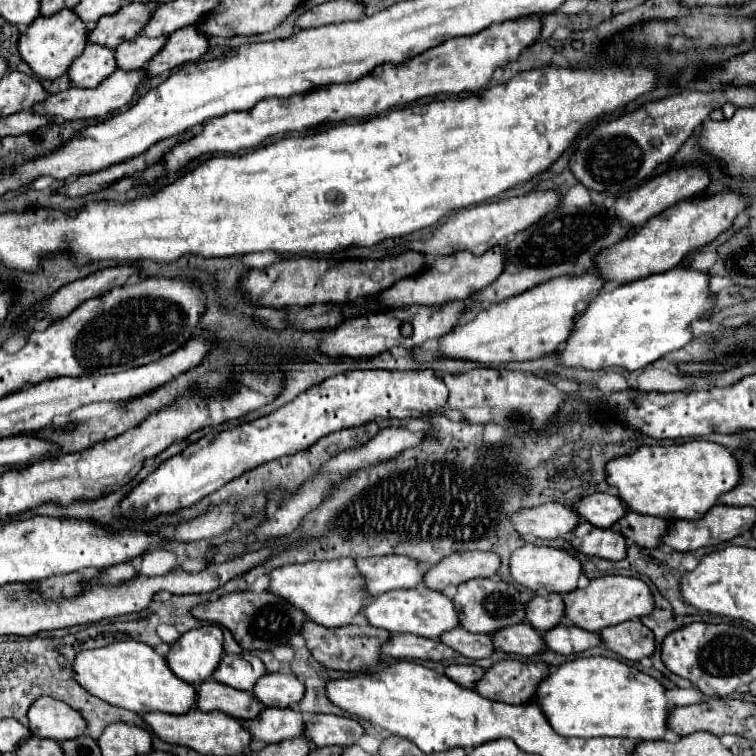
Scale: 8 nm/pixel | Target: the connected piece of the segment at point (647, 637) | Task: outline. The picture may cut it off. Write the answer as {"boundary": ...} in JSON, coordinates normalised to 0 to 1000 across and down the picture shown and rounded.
{"boundary":[[[835,819],[813,829],[795,832],[792,843],[806,861],[816,864],[829,874],[845,874],[866,861],[864,837],[845,819]]]}

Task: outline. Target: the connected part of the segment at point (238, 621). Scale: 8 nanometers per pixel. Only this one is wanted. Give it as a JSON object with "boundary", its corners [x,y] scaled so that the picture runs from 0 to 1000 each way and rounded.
{"boundary":[[[348,782],[348,784],[303,784],[290,790],[282,798],[269,798],[253,806],[253,813],[258,819],[284,824],[292,829],[300,829],[311,848],[324,858],[324,861],[345,861],[345,858],[361,858],[364,853],[374,853],[382,848],[382,840],[396,837],[398,824],[403,821],[403,813],[390,806],[385,798],[374,795],[372,790]]]}

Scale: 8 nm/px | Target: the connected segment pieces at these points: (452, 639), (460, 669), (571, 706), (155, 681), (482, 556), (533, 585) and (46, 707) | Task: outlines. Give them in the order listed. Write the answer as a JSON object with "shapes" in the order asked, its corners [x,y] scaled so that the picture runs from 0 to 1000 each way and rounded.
{"shapes":[[[[602,829],[581,843],[591,856],[597,856],[602,864],[618,869],[618,872],[639,872],[652,864],[652,851],[647,840],[628,840],[610,829]]],[[[594,880],[594,882],[589,882],[589,893],[597,901],[607,903],[610,909],[623,911],[628,906],[628,901],[634,896],[639,896],[639,885],[628,882],[628,880]]],[[[769,869],[769,872],[761,872],[761,874],[750,874],[745,880],[739,880],[737,888],[729,888],[726,896],[721,896],[713,906],[710,906],[710,917],[708,917],[708,930],[716,935],[721,951],[726,954],[726,959],[745,975],[829,975],[829,978],[840,978],[840,980],[856,980],[856,978],[874,978],[877,970],[882,967],[882,943],[885,943],[885,935],[882,935],[882,922],[880,922],[880,911],[858,893],[851,893],[845,890],[843,885],[816,874],[816,872],[803,872],[803,869]]],[[[168,845],[155,848],[142,856],[118,858],[99,869],[99,901],[110,906],[123,922],[142,927],[144,933],[179,940],[179,943],[197,943],[197,940],[216,940],[216,943],[247,943],[258,935],[258,909],[234,898],[226,885],[221,882],[218,869],[208,866],[202,856]]],[[[615,729],[599,731],[567,750],[560,761],[565,779],[586,782],[591,774],[610,774],[620,766],[652,763],[660,753],[660,737],[649,729]]],[[[694,721],[676,731],[673,737],[673,758],[681,771],[702,779],[702,782],[724,782],[724,784],[753,784],[763,779],[763,766],[769,761],[769,745],[761,734],[731,726],[731,724],[710,724]]],[[[52,922],[38,935],[36,951],[41,970],[46,975],[70,978],[70,980],[99,978],[110,972],[110,967],[115,964],[115,956],[99,938],[67,922]]]]}

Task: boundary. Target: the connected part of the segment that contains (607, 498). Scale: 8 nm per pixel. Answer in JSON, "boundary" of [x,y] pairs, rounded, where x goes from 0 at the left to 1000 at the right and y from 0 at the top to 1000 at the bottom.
{"boundary":[[[784,652],[779,657],[771,657],[761,668],[761,676],[771,689],[776,689],[787,697],[803,700],[803,697],[811,697],[829,679],[829,671],[813,655]]]}

